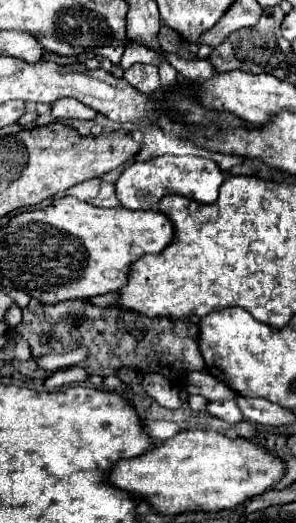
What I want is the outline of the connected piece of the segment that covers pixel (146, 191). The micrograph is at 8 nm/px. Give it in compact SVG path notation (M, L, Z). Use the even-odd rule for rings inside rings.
M163 155L149 161L135 161L125 167L121 177L117 179L117 197L127 209L157 209L157 203L165 195L183 195L197 203L213 203L219 195L219 187L225 181L223 171L213 159L207 157L175 157Z

